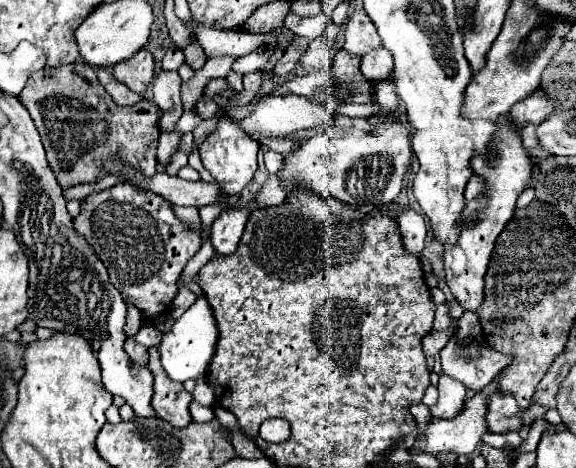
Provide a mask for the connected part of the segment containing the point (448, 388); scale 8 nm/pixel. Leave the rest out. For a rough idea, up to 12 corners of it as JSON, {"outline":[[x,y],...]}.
{"outline":[[446,373],[438,381],[432,417],[452,419],[464,405],[466,389]]}

